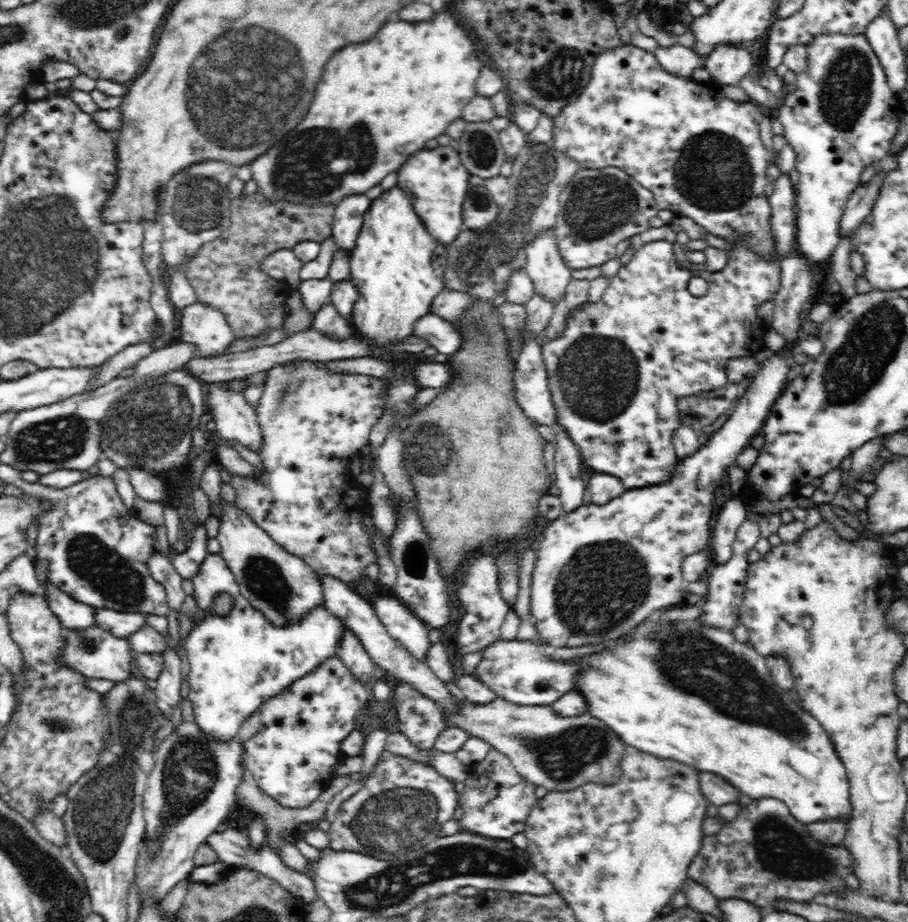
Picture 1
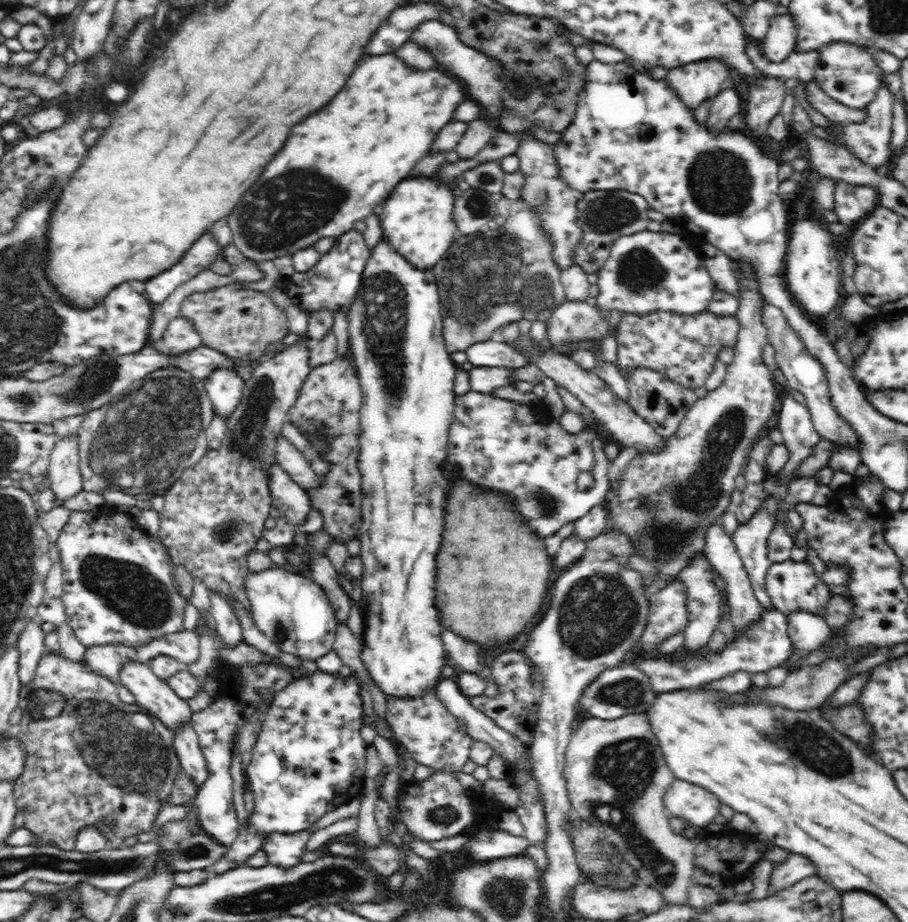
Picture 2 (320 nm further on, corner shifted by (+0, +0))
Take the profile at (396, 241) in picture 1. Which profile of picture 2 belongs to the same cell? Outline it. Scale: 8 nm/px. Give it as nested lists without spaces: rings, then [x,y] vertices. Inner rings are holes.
[[[382,238],[380,243],[370,251],[368,262],[365,264],[360,288],[354,303],[348,312],[349,354],[357,370],[357,377],[361,383],[362,408],[360,408],[360,434],[358,466],[361,474],[361,487],[363,501],[361,504],[362,520],[357,534],[361,542],[359,557],[364,567],[362,576],[358,579],[362,589],[362,602],[364,607],[363,646],[361,648],[362,663],[374,685],[378,686],[385,696],[394,698],[418,698],[427,693],[435,692],[441,680],[442,668],[449,663],[447,653],[442,641],[442,630],[439,609],[435,603],[436,594],[436,558],[442,545],[442,532],[444,530],[444,516],[446,504],[446,486],[448,478],[444,475],[442,466],[448,458],[448,432],[450,422],[454,422],[454,378],[460,370],[446,350],[442,336],[443,322],[441,318],[441,299],[438,283],[432,268],[418,270],[414,268],[401,254],[390,247],[390,243]]]

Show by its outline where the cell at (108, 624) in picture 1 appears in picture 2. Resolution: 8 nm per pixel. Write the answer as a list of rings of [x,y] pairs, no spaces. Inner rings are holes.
[[[180,630],[174,634],[166,634],[162,638],[136,648],[137,662],[149,664],[152,658],[159,655],[170,656],[180,665],[184,665],[189,670],[200,657],[199,636],[195,630]]]

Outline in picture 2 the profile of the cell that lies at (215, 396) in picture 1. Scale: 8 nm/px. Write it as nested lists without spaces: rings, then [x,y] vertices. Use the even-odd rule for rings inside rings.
[[[277,462],[268,468],[266,473],[272,506],[278,509],[281,516],[285,516],[292,526],[300,526],[312,510],[307,492],[296,484]]]

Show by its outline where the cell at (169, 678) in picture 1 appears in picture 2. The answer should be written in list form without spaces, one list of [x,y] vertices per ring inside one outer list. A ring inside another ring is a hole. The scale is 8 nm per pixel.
[[[192,722],[177,727],[174,731],[175,754],[182,770],[188,774],[192,783],[200,789],[208,779],[208,765],[199,745],[197,732]]]

